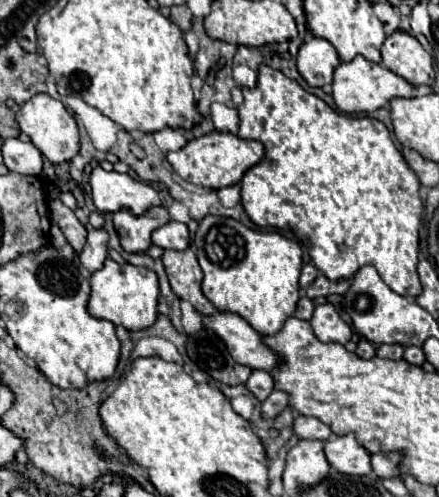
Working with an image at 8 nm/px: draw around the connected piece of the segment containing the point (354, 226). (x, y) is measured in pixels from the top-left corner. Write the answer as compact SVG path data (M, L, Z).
M259 65L257 85L253 89L245 87L243 97L245 97L243 103L237 107L237 113L239 113L239 133L237 133L237 137L255 139L255 141L263 143L263 147L265 147L265 157L257 165L247 169L247 173L243 175L243 179L239 183L241 185L241 203L243 203L249 219L259 227L275 227L275 229L291 231L293 235L297 235L307 245L307 251L309 251L315 267L331 281L351 279L355 275L355 271L359 271L359 267L371 263L379 271L379 277L385 281L385 285L391 287L395 293L407 295L407 297L417 297L419 291L421 291L421 283L419 283L419 275L417 275L417 255L419 255L419 227L421 227L423 201L419 199L419 179L415 177L415 173L405 163L403 155L393 145L387 127L381 121L371 119L371 117L351 117L351 115L337 113L325 101L321 101L319 97L301 89L301 85L297 81L285 77L277 69L271 69L269 65Z

